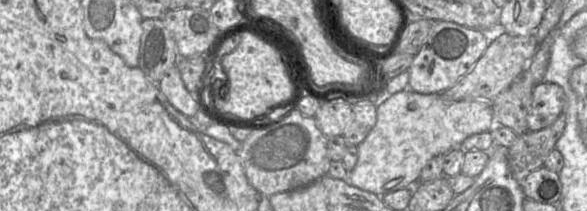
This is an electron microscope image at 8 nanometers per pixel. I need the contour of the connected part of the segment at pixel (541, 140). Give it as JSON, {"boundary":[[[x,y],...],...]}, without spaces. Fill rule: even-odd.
{"boundary":[[[564,112],[547,128],[539,131],[527,131],[518,135],[508,148],[508,164],[512,176],[522,183],[533,171],[544,166],[544,161],[555,148],[566,125]]]}

